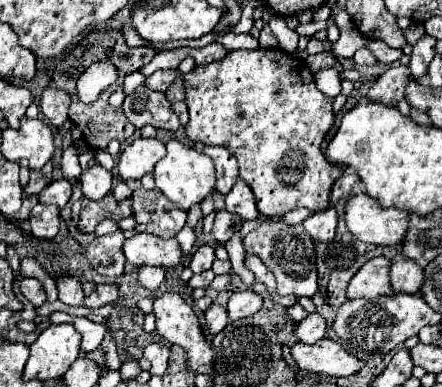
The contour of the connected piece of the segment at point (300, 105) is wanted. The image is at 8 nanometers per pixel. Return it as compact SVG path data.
M255 49L255 51L231 51L227 53L221 61L215 61L215 63L209 63L209 65L197 65L189 75L183 75L185 79L185 91L187 91L187 107L189 107L189 123L185 127L187 131L187 137L191 141L201 141L203 145L219 145L219 147L225 147L229 149L237 161L239 161L239 175L243 181L247 181L255 193L255 199L257 199L257 209L261 215L265 217L277 217L277 215L283 215L291 209L297 209L297 207L307 207L309 211L323 211L329 207L329 193L331 193L331 183L341 175L341 167L329 163L325 159L325 155L321 153L321 143L323 143L323 137L327 135L327 131L333 127L333 99L323 95L317 87L315 87L315 79L313 79L313 73L309 71L307 63L295 55L289 55L287 51L281 51L281 49Z

